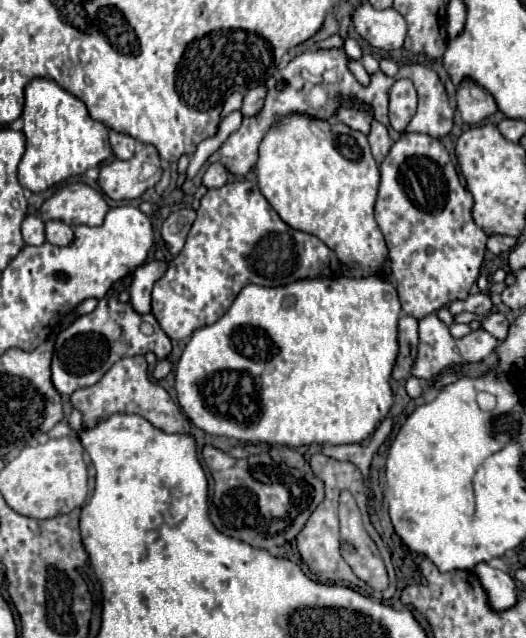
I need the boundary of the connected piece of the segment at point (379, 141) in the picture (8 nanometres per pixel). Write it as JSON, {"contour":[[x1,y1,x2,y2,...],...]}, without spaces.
{"contour":[[372,120,372,126,370,126,370,134,368,134,368,142,370,142,370,148,372,148,372,156,376,158,376,162,380,164,388,150,392,148,392,140,388,136,388,130,384,124,380,124,378,120]]}

